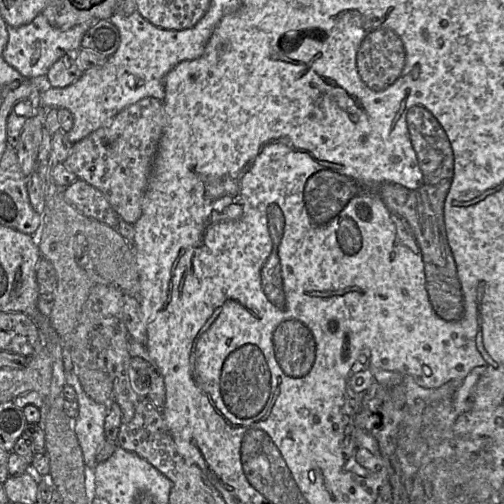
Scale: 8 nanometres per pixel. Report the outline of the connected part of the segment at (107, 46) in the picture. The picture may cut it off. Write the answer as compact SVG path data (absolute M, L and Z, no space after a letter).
M110 20L94 23L84 34L81 48L109 57L115 53L120 44L120 34Z

